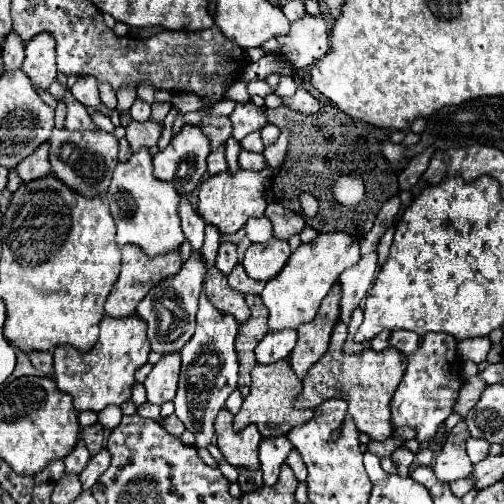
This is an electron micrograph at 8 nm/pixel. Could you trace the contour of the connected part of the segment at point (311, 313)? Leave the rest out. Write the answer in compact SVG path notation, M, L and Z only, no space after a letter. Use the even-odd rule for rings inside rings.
M341 231L319 233L311 243L301 243L297 251L291 253L287 265L279 275L267 281L261 299L269 309L269 329L297 329L301 323L307 323L315 317L323 297L329 293L337 277L351 265L361 259L359 241Z

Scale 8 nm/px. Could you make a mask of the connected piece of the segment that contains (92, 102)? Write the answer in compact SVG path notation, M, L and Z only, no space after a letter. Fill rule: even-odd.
M75 83L71 87L71 93L85 107L97 107L101 103L99 101L99 91L97 91L97 83Z

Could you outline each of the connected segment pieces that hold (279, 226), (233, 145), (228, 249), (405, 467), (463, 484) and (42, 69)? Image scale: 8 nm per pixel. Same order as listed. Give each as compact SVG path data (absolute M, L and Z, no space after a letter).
M269 203L267 211L265 211L265 217L271 219L273 235L277 239L289 239L291 235L297 235L305 227L303 217L285 209L281 203Z
M229 137L227 141L225 141L225 155L227 155L227 163L229 163L229 171L237 171L239 169L239 165L237 165L237 155L239 155L239 149L241 149L241 145L233 139L233 137Z
M221 243L219 245L219 253L217 253L215 267L223 275L229 275L231 269L235 267L235 263L237 263L237 245L235 243Z
M399 447L393 455L391 455L391 461L395 463L395 467L397 467L397 473L401 475L401 477L405 477L405 475L409 475L409 467L413 465L413 461L415 461L415 455L409 451L409 449L405 449L405 447Z
M473 477L459 479L459 481L451 483L449 487L451 487L451 491L453 491L457 497L463 497L463 495L467 495L471 489L475 489L475 479L473 479Z
M43 31L35 35L29 43L25 43L23 71L33 81L33 85L41 89L49 89L49 85L57 77L55 39L49 33Z

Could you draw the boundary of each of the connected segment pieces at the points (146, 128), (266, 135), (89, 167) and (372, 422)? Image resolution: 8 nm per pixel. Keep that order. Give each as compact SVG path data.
M131 121L125 131L127 131L127 141L131 145L131 151L137 151L139 147L153 147L157 145L157 139L161 135L161 123L157 121L145 121L145 123L137 123Z
M265 125L263 129L261 129L261 139L263 139L263 145L267 147L267 145L273 145L275 141L277 141L277 137L279 137L279 129L275 127L275 125Z
M53 129L51 133L51 173L57 175L67 187L73 191L85 195L85 197L95 197L103 195L109 187L113 169L117 165L117 139L113 133L107 131L69 131L69 129Z
M337 323L325 357L307 371L307 375L303 377L303 391L297 395L293 405L297 409L315 409L327 399L333 397L345 399L349 403L349 415L353 417L357 429L367 433L373 441L385 441L393 433L389 421L391 417L389 401L405 373L405 355L397 349L385 349L381 353L367 349L353 355L345 355L343 353L345 337L347 337L345 323Z

